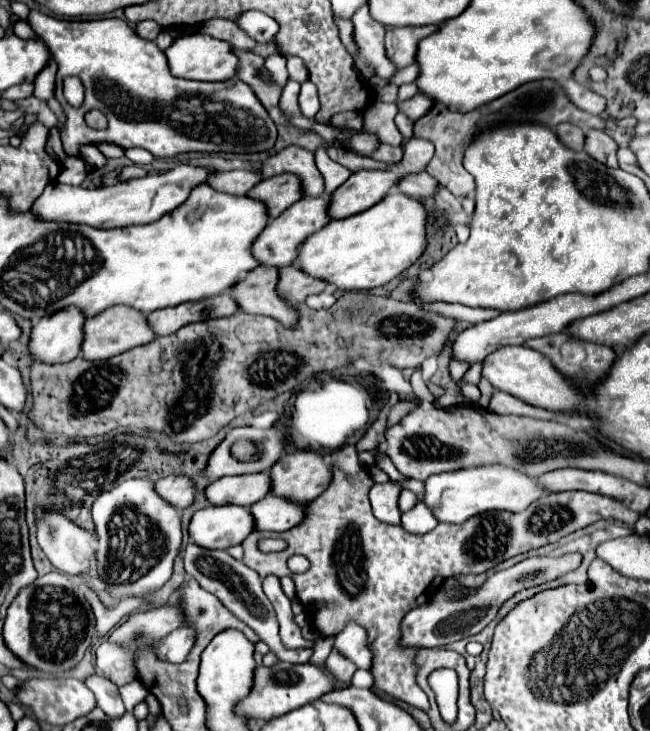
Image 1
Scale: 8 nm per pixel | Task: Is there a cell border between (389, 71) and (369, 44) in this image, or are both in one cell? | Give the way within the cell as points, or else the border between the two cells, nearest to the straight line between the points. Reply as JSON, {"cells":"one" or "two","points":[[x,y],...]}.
{"cells":"one","points":[[376,59]]}

